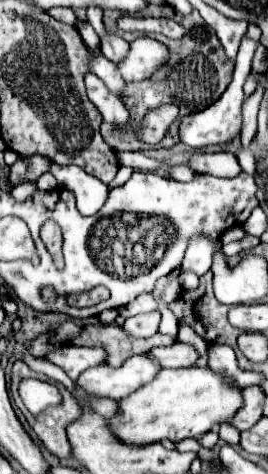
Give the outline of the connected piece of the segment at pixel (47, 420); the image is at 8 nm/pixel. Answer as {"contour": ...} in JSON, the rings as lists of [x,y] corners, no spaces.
{"contour":[[[53,382],[53,384],[57,384],[59,392],[63,394],[63,404],[61,404],[61,406],[49,408],[49,410],[45,410],[45,412],[41,412],[39,416],[31,416],[25,406],[19,406],[19,408],[21,408],[21,412],[25,414],[25,418],[27,418],[27,422],[31,424],[31,428],[35,430],[35,434],[39,436],[39,440],[41,440],[55,456],[59,456],[59,458],[69,458],[69,456],[71,456],[71,444],[69,444],[69,440],[67,440],[67,432],[65,432],[65,430],[67,430],[67,426],[69,426],[73,420],[77,420],[77,418],[81,416],[81,406],[79,406],[79,402],[71,396],[71,392],[69,392],[63,384],[59,384],[59,382]]]}

